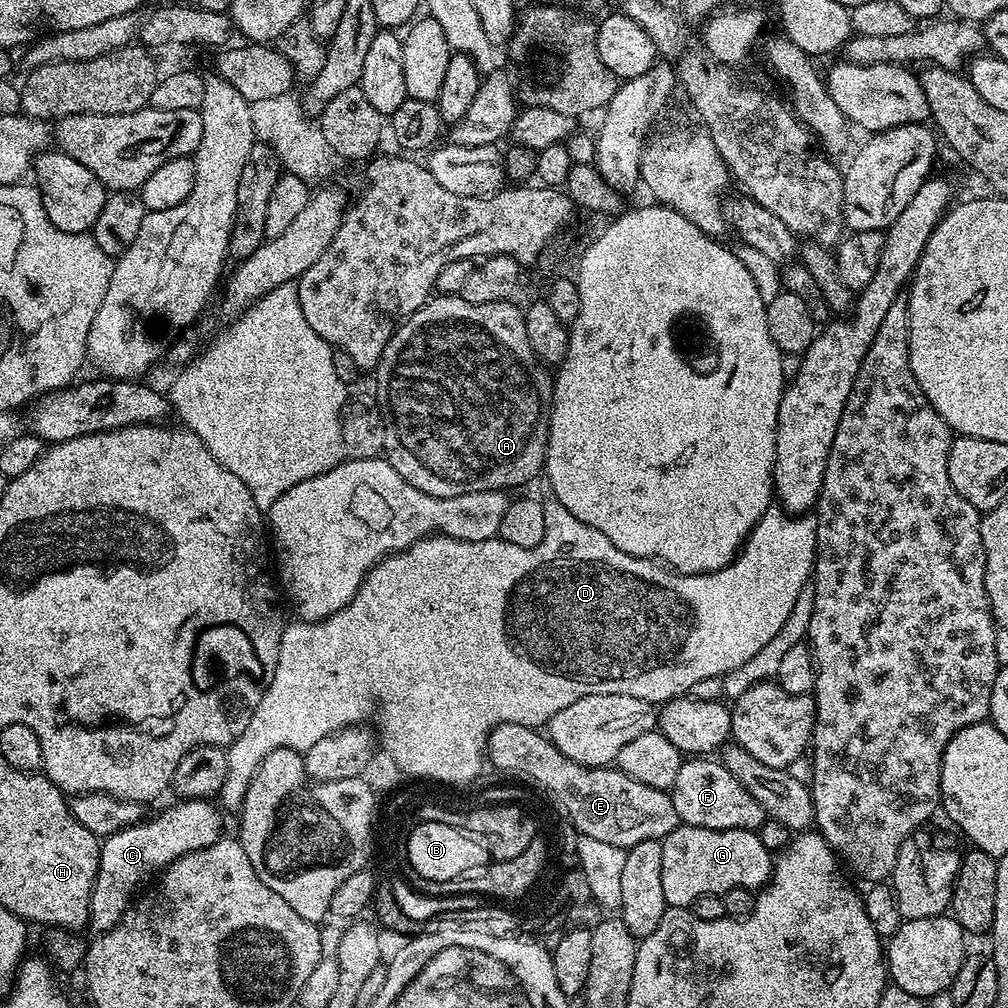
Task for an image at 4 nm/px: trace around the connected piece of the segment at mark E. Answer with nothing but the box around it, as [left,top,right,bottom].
[487,724,681,850]

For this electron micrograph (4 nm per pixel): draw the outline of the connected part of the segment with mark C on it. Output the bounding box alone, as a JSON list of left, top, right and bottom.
[88,800,225,934]

